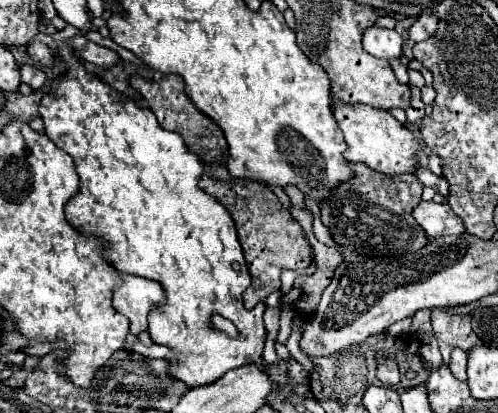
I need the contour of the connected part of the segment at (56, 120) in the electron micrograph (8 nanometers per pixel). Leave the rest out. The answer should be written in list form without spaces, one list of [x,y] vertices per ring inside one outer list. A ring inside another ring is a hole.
[[[64,46],[58,54],[68,64],[68,70],[54,80],[52,94],[44,96],[40,116],[46,126],[46,136],[74,158],[76,172],[80,176],[80,190],[66,204],[66,220],[84,236],[104,240],[108,246],[104,246],[102,256],[106,256],[104,260],[118,268],[118,272],[156,280],[164,288],[164,304],[148,314],[148,332],[154,344],[168,346],[172,350],[172,354],[166,358],[168,374],[174,380],[184,382],[188,388],[196,388],[212,384],[228,370],[246,364],[254,364],[260,370],[266,368],[262,362],[266,342],[262,314],[266,304],[246,310],[239,301],[242,292],[250,286],[242,246],[238,242],[230,212],[198,188],[202,164],[198,162],[196,154],[176,132],[162,130],[156,116],[148,108],[138,108],[130,98],[100,82],[96,74],[88,72],[84,64],[72,56],[70,46]],[[214,314],[234,322],[238,336],[232,338],[216,330],[212,326]]]

